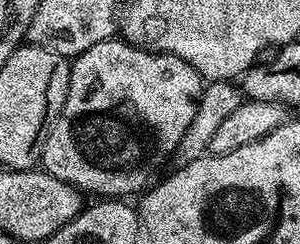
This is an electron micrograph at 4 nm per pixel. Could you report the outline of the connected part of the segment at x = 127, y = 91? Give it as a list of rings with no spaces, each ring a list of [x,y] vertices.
[[[123,39],[94,43],[94,47],[90,47],[90,51],[82,51],[82,55],[78,55],[71,62],[70,68],[72,74],[70,75],[68,94],[64,100],[64,106],[59,115],[56,116],[56,120],[52,122],[48,138],[44,144],[44,150],[40,156],[40,165],[44,172],[54,175],[54,179],[62,179],[62,183],[70,183],[85,195],[93,193],[93,198],[96,199],[128,199],[131,198],[131,193],[136,193],[135,195],[143,194],[153,180],[152,172],[167,157],[169,160],[175,154],[176,148],[180,145],[182,135],[186,135],[186,131],[194,119],[196,109],[200,105],[200,91],[202,88],[200,73],[194,71],[194,67],[190,67],[190,63],[186,63],[186,59],[178,59],[178,55],[152,53],[148,49],[139,49],[136,45],[132,45],[129,41]]]

